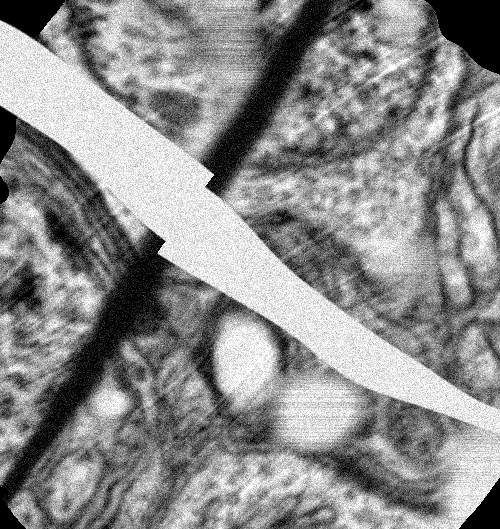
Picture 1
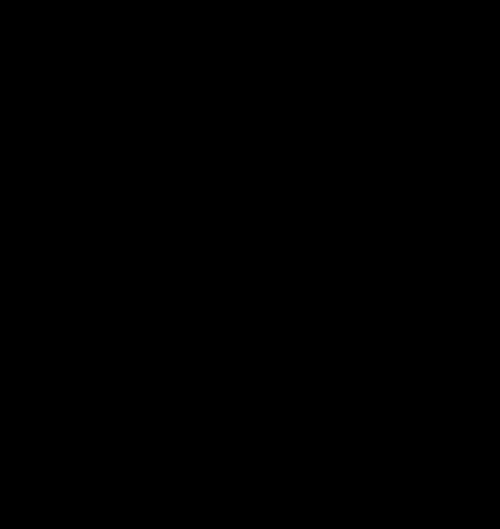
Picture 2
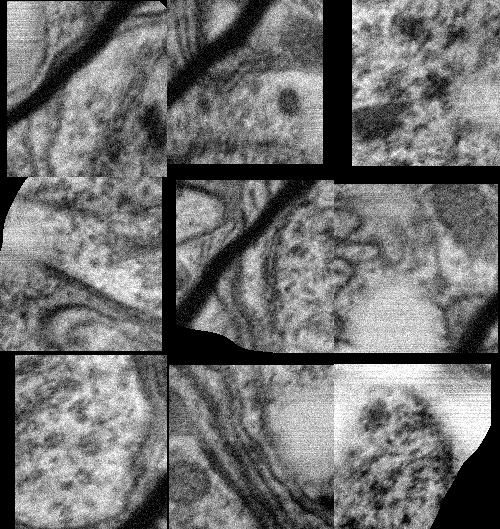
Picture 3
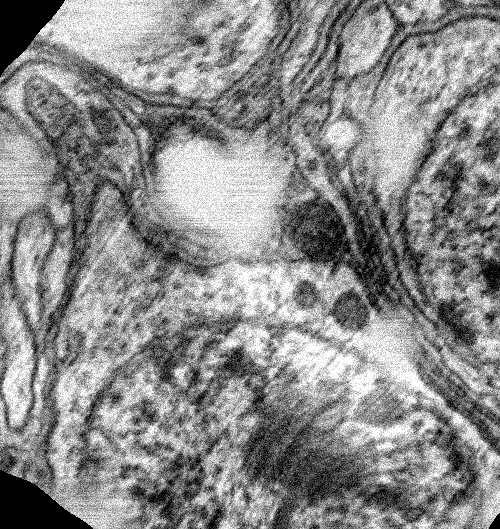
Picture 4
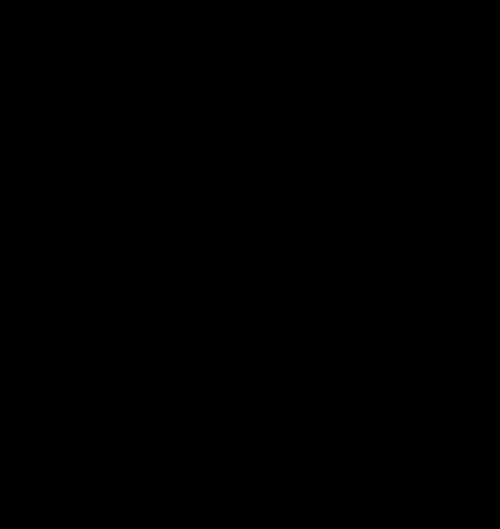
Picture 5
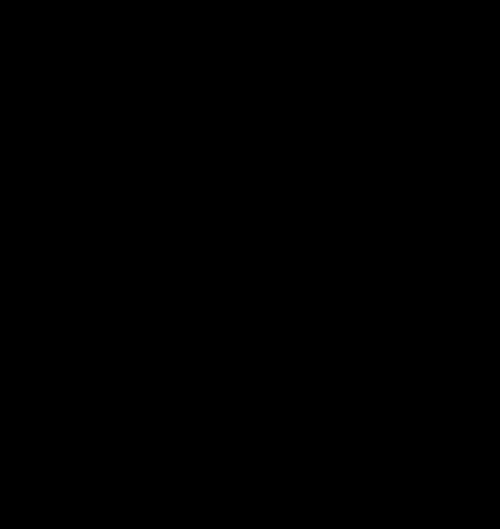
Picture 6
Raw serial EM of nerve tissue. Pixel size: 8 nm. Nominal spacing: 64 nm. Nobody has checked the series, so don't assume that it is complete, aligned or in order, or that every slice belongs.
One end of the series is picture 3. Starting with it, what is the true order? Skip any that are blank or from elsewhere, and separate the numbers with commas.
3, 1, 4

